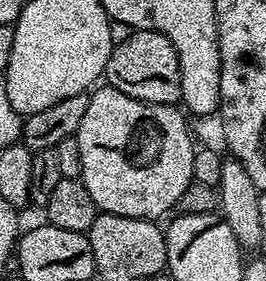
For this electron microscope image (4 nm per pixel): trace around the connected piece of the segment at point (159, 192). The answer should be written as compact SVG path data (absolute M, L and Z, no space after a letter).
M100 87L88 96L86 114L82 114L82 122L74 137L82 158L80 179L84 181L86 190L90 190L90 198L94 198L100 212L159 221L159 216L167 217L179 205L182 190L194 183L192 167L196 148L188 137L185 113L171 104L147 104L122 94L117 88Z

